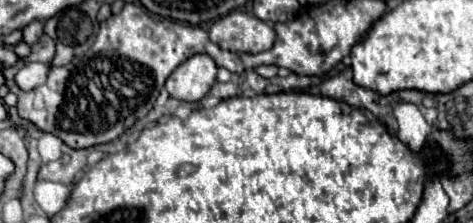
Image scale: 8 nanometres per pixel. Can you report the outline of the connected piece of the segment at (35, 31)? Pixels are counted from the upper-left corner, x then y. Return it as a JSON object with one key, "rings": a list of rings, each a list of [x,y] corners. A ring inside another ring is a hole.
{"rings":[[[33,21],[33,23],[29,23],[29,25],[23,29],[23,41],[25,41],[27,45],[33,45],[33,43],[41,37],[41,33],[43,33],[43,23],[41,23],[41,21]]]}

